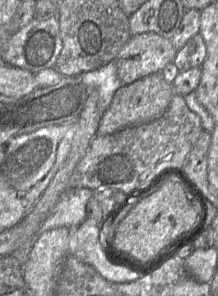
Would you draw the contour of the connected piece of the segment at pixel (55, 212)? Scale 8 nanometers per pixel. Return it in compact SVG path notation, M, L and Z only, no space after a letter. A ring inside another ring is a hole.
M85 187L67 189L40 226L38 234L63 226L76 229L86 219L86 205L94 194L95 191Z

